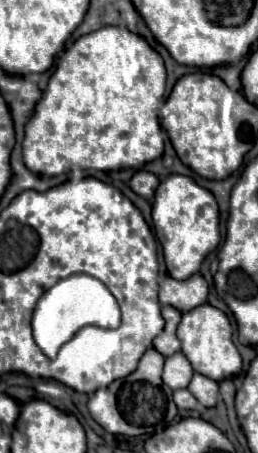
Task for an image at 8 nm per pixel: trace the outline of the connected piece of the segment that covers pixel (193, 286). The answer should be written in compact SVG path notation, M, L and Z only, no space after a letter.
M193 274L187 280L165 276L159 282L159 300L161 304L177 308L179 312L189 312L207 302L207 282L201 274Z

